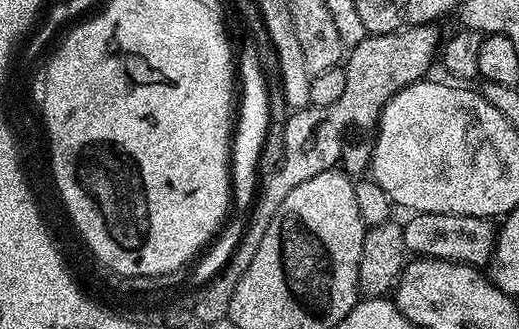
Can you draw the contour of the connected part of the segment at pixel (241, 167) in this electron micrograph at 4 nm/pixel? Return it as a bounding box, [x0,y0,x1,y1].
[230,50,269,207]

